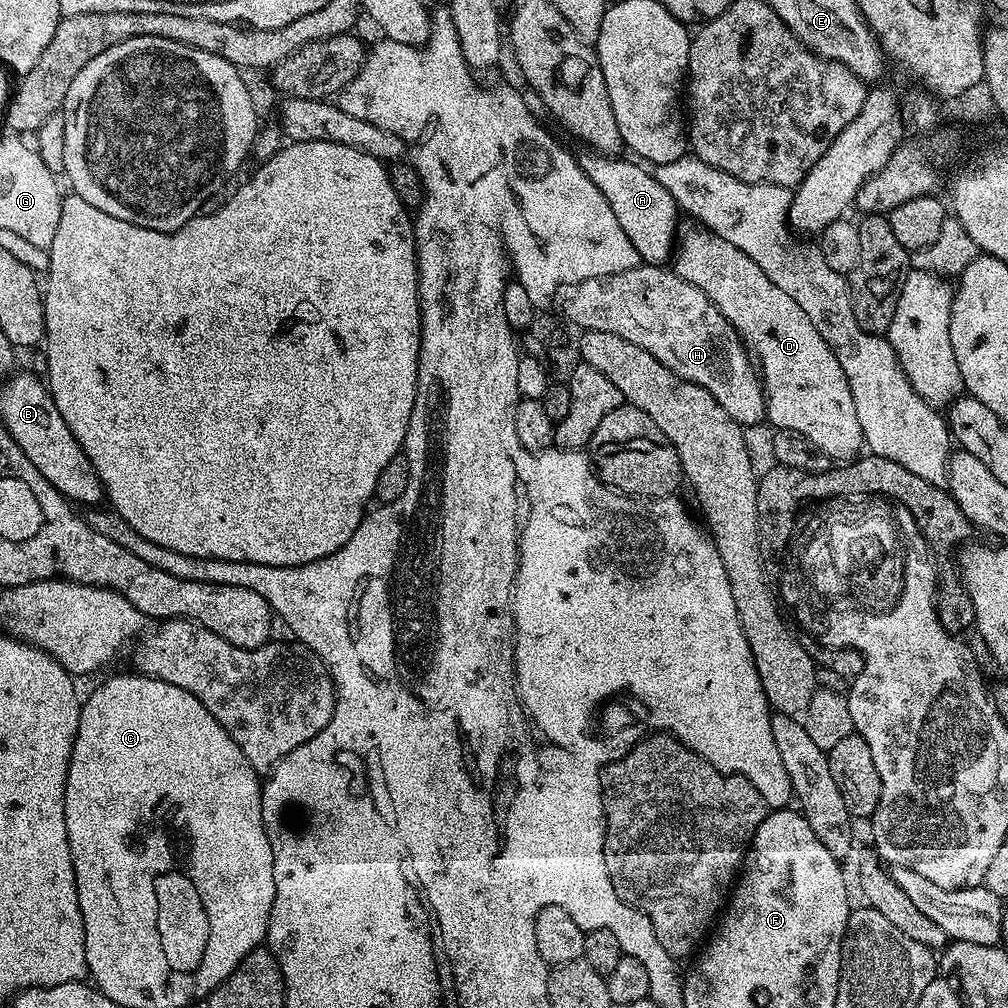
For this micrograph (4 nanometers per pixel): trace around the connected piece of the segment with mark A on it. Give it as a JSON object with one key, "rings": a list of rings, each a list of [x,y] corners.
{"rings":[[[612,154],[588,155],[592,156],[579,157],[584,179],[595,191],[602,194],[607,211],[612,212],[614,218],[618,218],[622,234],[630,238],[634,250],[638,250],[641,261],[645,264],[667,265],[673,255],[674,241],[678,236],[676,200],[672,197],[671,190],[658,177],[651,176],[647,172],[649,169],[635,159],[616,160],[620,158]]]}

